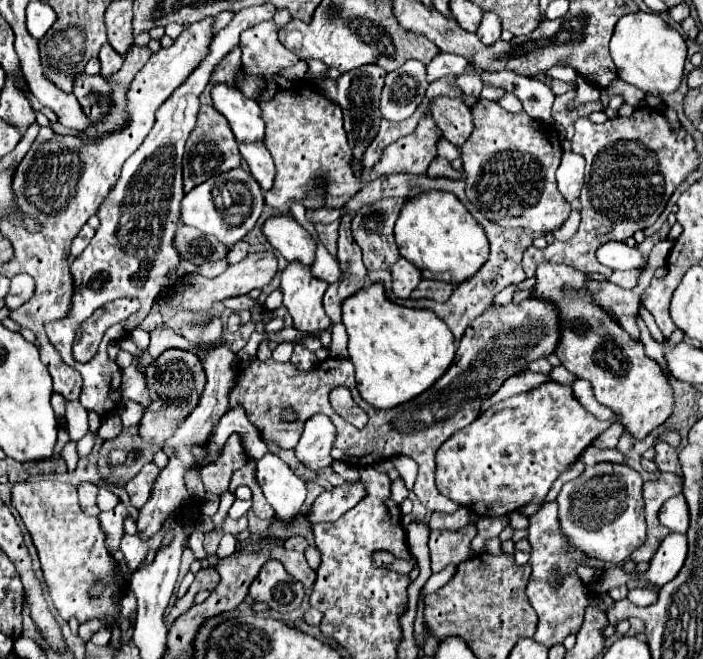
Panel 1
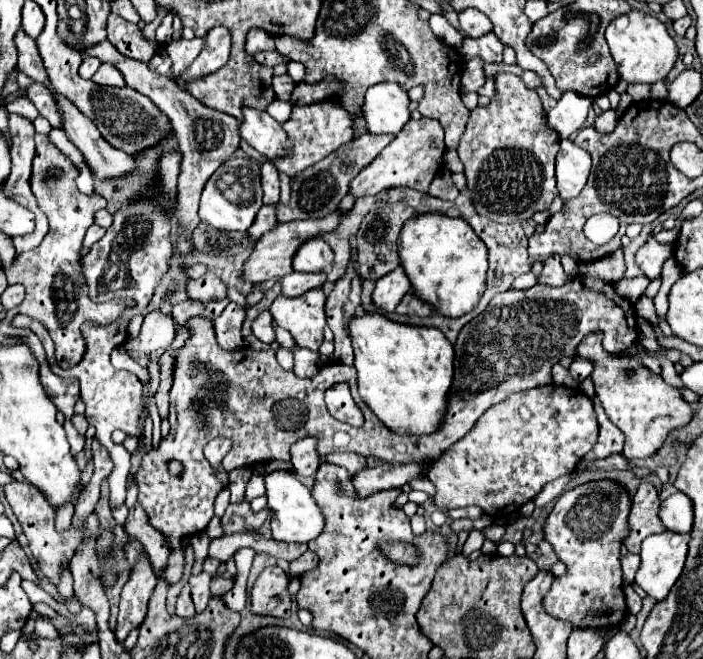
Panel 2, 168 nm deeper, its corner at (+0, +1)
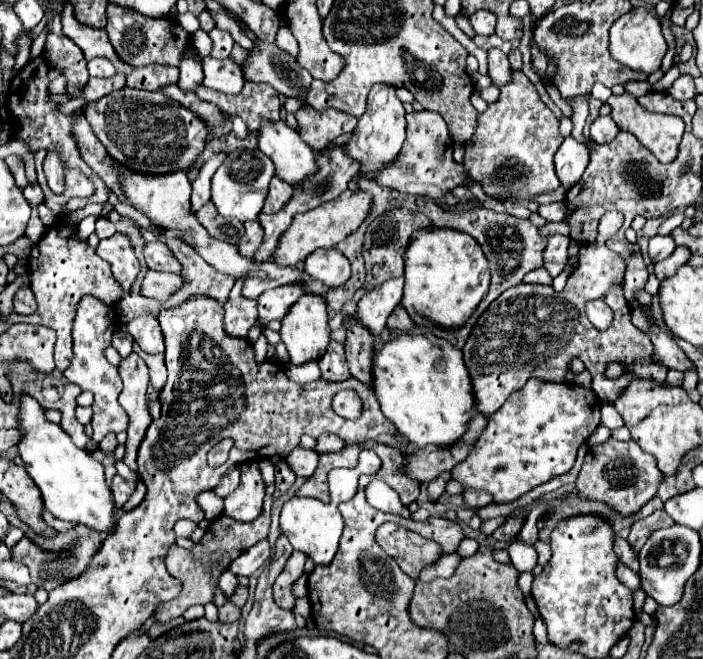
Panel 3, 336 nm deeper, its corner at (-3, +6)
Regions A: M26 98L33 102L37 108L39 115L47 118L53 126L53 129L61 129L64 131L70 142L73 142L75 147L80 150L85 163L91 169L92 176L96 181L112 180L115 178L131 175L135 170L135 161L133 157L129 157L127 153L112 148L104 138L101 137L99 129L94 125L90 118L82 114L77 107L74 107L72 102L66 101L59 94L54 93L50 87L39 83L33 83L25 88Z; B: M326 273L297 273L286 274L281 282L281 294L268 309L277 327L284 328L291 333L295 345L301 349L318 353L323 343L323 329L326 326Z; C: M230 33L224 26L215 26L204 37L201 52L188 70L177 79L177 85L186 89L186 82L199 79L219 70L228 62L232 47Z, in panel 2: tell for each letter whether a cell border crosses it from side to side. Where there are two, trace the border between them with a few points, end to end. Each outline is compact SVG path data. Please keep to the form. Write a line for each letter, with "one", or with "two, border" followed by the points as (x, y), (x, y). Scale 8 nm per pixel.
A: two, border (56, 94), (56, 100), (63, 116), (64, 130)
B: two, border (324, 287), (314, 287), (295, 297), (280, 295)
C: one

